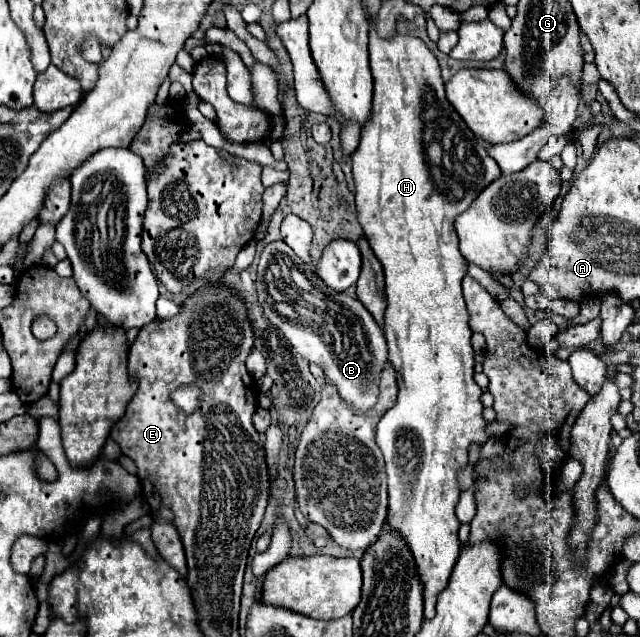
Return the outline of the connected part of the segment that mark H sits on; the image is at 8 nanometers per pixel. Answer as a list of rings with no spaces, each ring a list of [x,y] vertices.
[[[370,16],[370,70],[374,76],[374,102],[372,102],[372,118],[368,120],[368,126],[362,130],[360,136],[360,146],[358,150],[352,154],[352,174],[354,174],[354,182],[356,182],[356,208],[358,208],[358,220],[364,228],[364,236],[370,244],[372,250],[376,250],[376,258],[382,262],[384,266],[384,274],[386,274],[386,298],[388,298],[388,308],[386,308],[386,322],[384,322],[384,334],[386,334],[386,342],[388,342],[388,360],[392,362],[392,366],[398,372],[398,402],[392,410],[388,410],[376,428],[376,442],[384,454],[386,460],[386,474],[388,474],[388,496],[390,496],[390,504],[388,504],[388,518],[386,522],[390,526],[394,526],[408,542],[414,560],[418,564],[418,574],[424,582],[424,616],[426,618],[434,618],[436,612],[436,598],[438,594],[448,586],[448,578],[452,574],[452,568],[460,556],[460,540],[458,540],[458,528],[460,522],[454,514],[454,506],[458,504],[458,496],[460,496],[460,488],[458,488],[458,480],[456,480],[456,472],[460,468],[464,468],[468,464],[468,446],[472,442],[486,442],[490,436],[484,432],[484,418],[482,418],[482,390],[480,386],[474,382],[474,350],[470,346],[470,336],[472,330],[468,326],[468,310],[462,298],[462,278],[466,274],[466,260],[460,254],[459,239],[454,232],[454,220],[458,214],[462,214],[478,196],[480,190],[484,190],[486,186],[490,186],[494,180],[500,178],[500,168],[494,162],[494,158],[488,156],[488,152],[478,146],[476,136],[472,134],[472,130],[464,124],[464,120],[456,114],[456,110],[450,106],[450,102],[446,100],[444,94],[444,82],[440,78],[440,68],[438,68],[438,60],[436,56],[428,50],[428,46],[424,44],[424,40],[418,36],[418,30],[412,28],[412,22],[406,18],[398,18],[396,20],[396,28],[392,38],[380,38],[376,32],[376,16]]]

